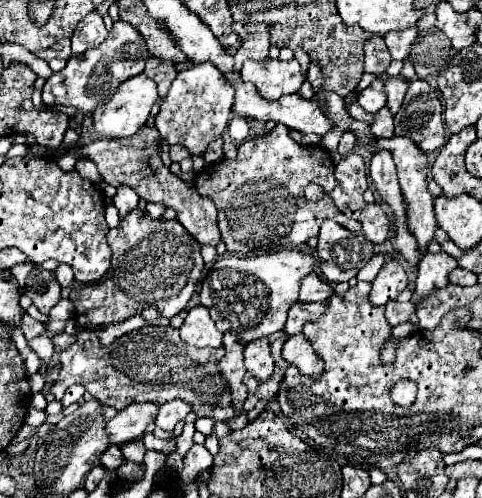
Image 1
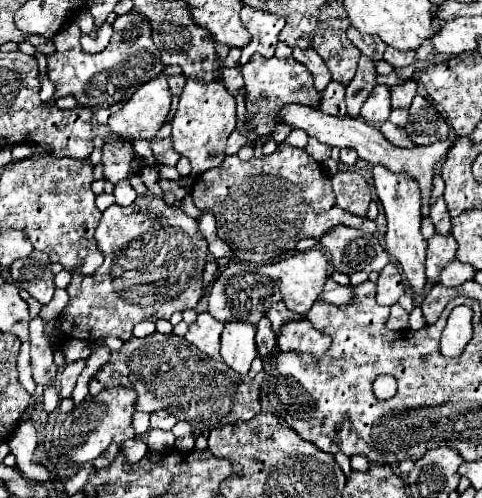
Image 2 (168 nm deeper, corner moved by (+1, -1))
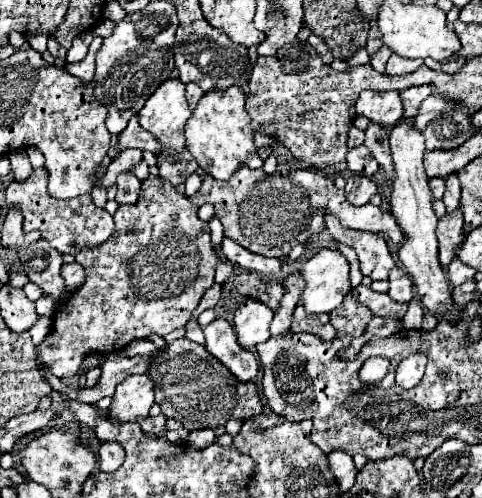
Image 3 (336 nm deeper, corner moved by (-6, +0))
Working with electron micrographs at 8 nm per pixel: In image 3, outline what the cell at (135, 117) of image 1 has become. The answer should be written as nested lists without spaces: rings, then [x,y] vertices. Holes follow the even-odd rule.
[[[166,80],[164,84],[160,84],[156,88],[156,92],[146,100],[144,108],[138,112],[140,126],[144,130],[152,132],[160,140],[160,144],[162,144],[160,154],[156,154],[159,174],[164,180],[172,182],[174,186],[184,184],[186,178],[198,170],[198,164],[196,164],[194,156],[188,154],[190,152],[186,144],[184,144],[184,124],[190,118],[190,114],[192,112],[190,112],[188,104],[186,104],[184,84],[180,80]]]

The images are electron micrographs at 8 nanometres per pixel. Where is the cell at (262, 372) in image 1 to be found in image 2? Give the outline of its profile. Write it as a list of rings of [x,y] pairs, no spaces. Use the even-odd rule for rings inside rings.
[[[263,317],[259,323],[257,323],[257,351],[259,355],[265,359],[269,357],[275,349],[277,349],[277,335],[273,333],[271,329],[271,321],[267,317]]]

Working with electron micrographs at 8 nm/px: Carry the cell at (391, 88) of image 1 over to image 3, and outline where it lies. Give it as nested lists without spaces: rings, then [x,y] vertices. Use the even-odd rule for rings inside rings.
[[[412,86],[412,88],[402,90],[400,96],[402,96],[402,102],[404,102],[404,116],[406,118],[416,116],[420,102],[424,98],[428,98],[430,94],[432,94],[432,88],[430,86]]]

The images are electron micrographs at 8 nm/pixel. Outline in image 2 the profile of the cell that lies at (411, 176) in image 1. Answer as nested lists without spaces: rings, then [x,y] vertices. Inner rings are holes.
[[[285,105],[285,109],[281,111],[281,121],[285,121],[289,127],[297,127],[297,129],[305,129],[309,137],[317,137],[321,143],[329,145],[329,147],[349,147],[355,149],[357,155],[363,161],[369,163],[381,163],[387,169],[393,169],[395,173],[409,173],[411,177],[417,179],[419,187],[421,187],[421,197],[423,197],[423,215],[429,215],[429,195],[431,195],[431,179],[433,179],[433,167],[437,163],[437,159],[443,159],[447,155],[447,151],[455,143],[456,139],[447,139],[441,141],[437,145],[427,145],[427,147],[413,147],[413,149],[401,149],[393,143],[389,143],[383,133],[377,127],[371,127],[371,123],[363,121],[363,119],[353,119],[353,117],[333,117],[333,115],[325,115],[317,109],[305,107],[305,105]]]

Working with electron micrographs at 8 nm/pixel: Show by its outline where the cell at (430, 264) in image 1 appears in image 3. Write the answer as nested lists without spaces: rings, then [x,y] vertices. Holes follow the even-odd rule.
[[[456,210],[454,214],[446,214],[444,218],[438,220],[438,228],[436,228],[436,236],[438,236],[438,244],[440,244],[440,266],[448,268],[450,260],[456,258],[460,246],[464,244],[464,220],[462,220],[462,212]]]

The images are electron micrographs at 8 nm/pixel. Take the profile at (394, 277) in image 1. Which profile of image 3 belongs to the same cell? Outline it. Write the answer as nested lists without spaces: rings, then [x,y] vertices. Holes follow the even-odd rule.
[[[392,268],[388,280],[390,280],[388,294],[392,300],[396,300],[400,304],[406,304],[412,300],[412,280],[402,268]]]

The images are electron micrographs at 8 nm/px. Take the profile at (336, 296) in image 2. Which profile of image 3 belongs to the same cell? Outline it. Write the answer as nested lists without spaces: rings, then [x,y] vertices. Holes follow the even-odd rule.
[[[356,286],[350,290],[352,296],[356,296],[358,304],[364,304],[374,316],[404,316],[408,304],[396,304],[388,294],[374,292],[372,288],[366,286]]]

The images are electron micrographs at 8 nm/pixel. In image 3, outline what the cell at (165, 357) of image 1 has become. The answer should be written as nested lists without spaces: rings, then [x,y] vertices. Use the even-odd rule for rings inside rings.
[[[186,338],[174,340],[164,348],[158,348],[150,340],[134,340],[128,348],[122,348],[124,356],[150,356],[148,376],[154,382],[156,404],[162,408],[162,414],[174,418],[184,424],[186,430],[200,430],[200,428],[218,428],[224,426],[228,420],[248,420],[252,416],[262,414],[262,402],[256,392],[256,382],[250,380],[242,384],[220,364],[210,352],[196,342]]]

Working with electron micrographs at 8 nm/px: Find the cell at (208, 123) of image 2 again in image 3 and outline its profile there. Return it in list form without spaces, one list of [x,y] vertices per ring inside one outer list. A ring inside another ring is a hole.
[[[226,88],[226,90],[212,90],[206,92],[196,110],[192,112],[184,134],[186,134],[186,146],[200,164],[204,172],[214,176],[216,180],[228,180],[232,172],[246,164],[250,168],[262,168],[264,160],[258,158],[256,146],[254,146],[254,134],[250,128],[250,118],[244,110],[246,94],[240,88]]]

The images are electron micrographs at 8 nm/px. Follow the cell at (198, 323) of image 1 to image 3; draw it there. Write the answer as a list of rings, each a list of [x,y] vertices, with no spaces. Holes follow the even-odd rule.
[[[216,318],[202,328],[206,336],[206,350],[218,358],[238,380],[248,382],[258,376],[258,360],[250,350],[244,350],[236,342],[234,328],[228,320]]]

